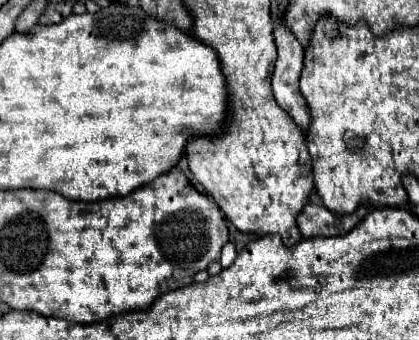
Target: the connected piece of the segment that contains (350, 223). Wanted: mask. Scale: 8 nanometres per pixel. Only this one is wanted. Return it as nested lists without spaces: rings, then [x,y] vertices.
[[[305,205],[297,217],[297,227],[303,239],[345,235],[365,217],[367,211],[367,207],[359,207],[351,215],[333,215],[323,205]]]

